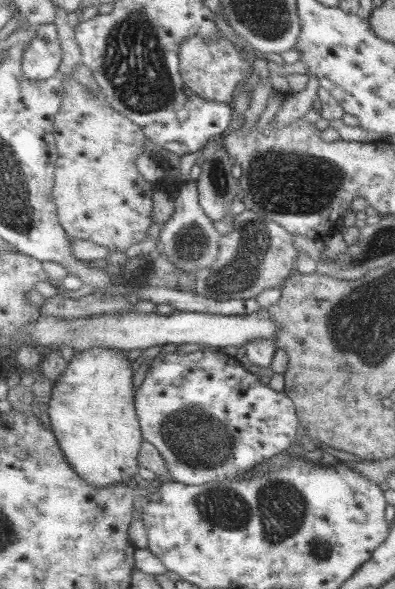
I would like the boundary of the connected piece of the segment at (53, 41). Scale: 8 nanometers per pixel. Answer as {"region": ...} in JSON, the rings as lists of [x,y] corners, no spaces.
{"region":[[[55,23],[41,25],[29,48],[25,48],[24,73],[33,81],[45,81],[58,76],[63,54],[59,27]]]}

